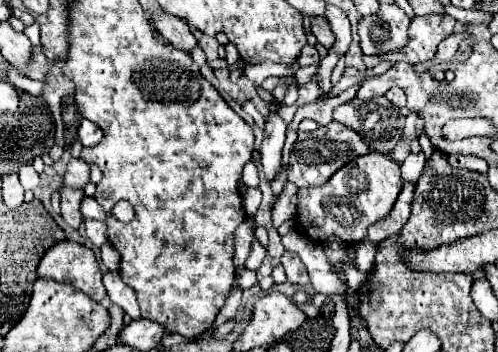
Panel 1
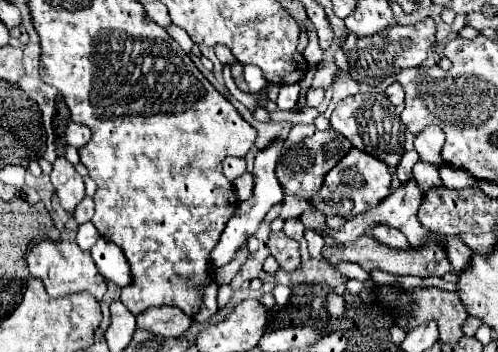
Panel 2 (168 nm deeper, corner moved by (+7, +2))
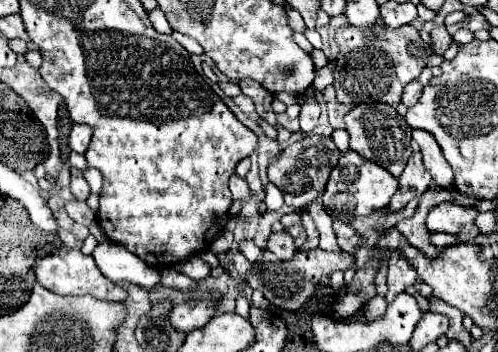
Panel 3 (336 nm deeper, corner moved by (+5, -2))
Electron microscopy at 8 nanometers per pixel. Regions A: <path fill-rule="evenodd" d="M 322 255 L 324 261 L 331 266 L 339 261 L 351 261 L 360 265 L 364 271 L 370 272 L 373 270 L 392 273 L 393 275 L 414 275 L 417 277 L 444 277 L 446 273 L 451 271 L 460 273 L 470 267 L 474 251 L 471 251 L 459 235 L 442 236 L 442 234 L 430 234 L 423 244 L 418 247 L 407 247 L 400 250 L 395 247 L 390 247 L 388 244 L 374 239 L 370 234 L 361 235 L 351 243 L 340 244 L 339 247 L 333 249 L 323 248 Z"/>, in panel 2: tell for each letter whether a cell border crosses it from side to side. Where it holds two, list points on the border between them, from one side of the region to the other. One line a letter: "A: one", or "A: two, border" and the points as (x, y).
A: two, border (444, 236), (446, 256), (452, 270)

